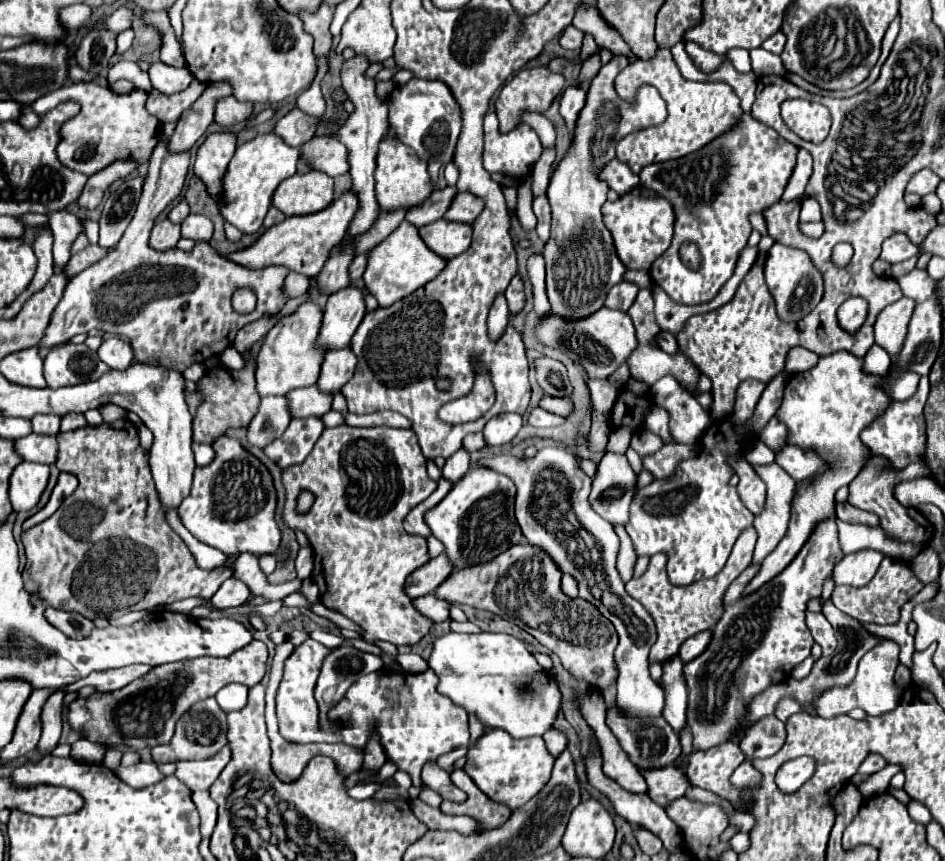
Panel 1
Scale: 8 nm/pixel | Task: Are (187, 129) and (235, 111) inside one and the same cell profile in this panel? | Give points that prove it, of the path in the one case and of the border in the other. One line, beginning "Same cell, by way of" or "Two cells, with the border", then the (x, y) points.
Two cells, with the border (214, 121), (217, 103), (220, 100), (223, 100), (224, 98), (233, 95)

